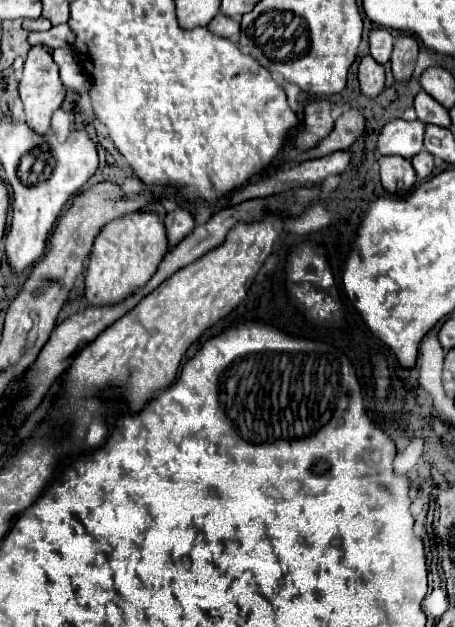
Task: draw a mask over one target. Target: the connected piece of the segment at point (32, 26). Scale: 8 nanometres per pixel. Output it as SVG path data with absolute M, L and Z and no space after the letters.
M39 17L39 19L27 19L27 21L23 23L23 27L25 27L27 31L45 31L45 29L51 27L51 23L49 23L49 19Z

